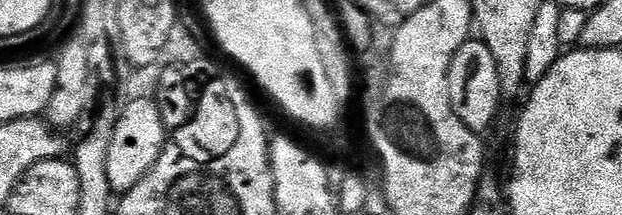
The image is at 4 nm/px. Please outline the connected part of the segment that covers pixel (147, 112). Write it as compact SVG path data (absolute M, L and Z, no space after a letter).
M151 96L136 97L128 106L119 110L116 126L110 135L110 151L106 151L106 175L113 194L129 193L158 163L164 150L166 126L160 106Z

